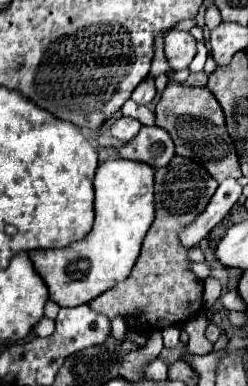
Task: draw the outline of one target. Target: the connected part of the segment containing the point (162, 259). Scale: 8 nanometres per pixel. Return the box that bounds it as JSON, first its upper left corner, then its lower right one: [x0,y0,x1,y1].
[89,156,217,330]

